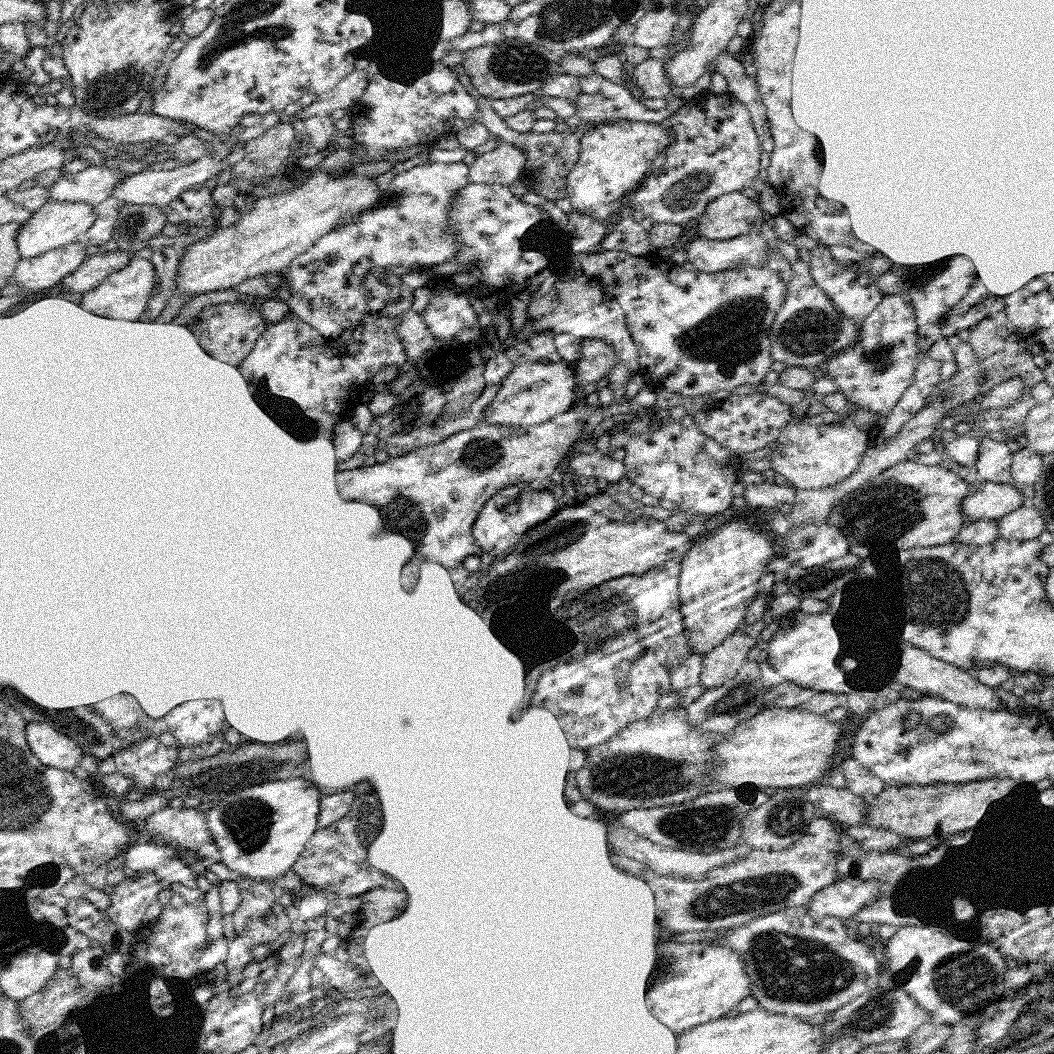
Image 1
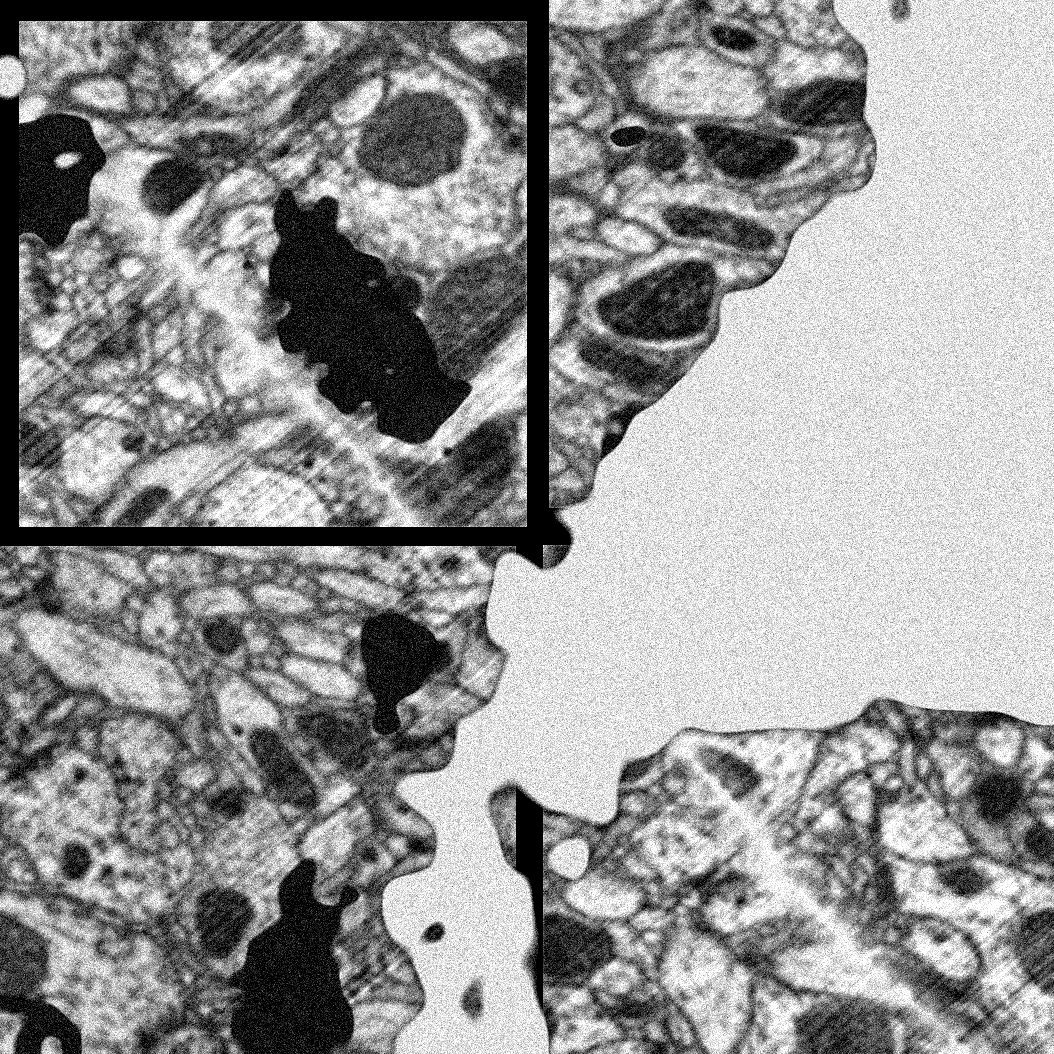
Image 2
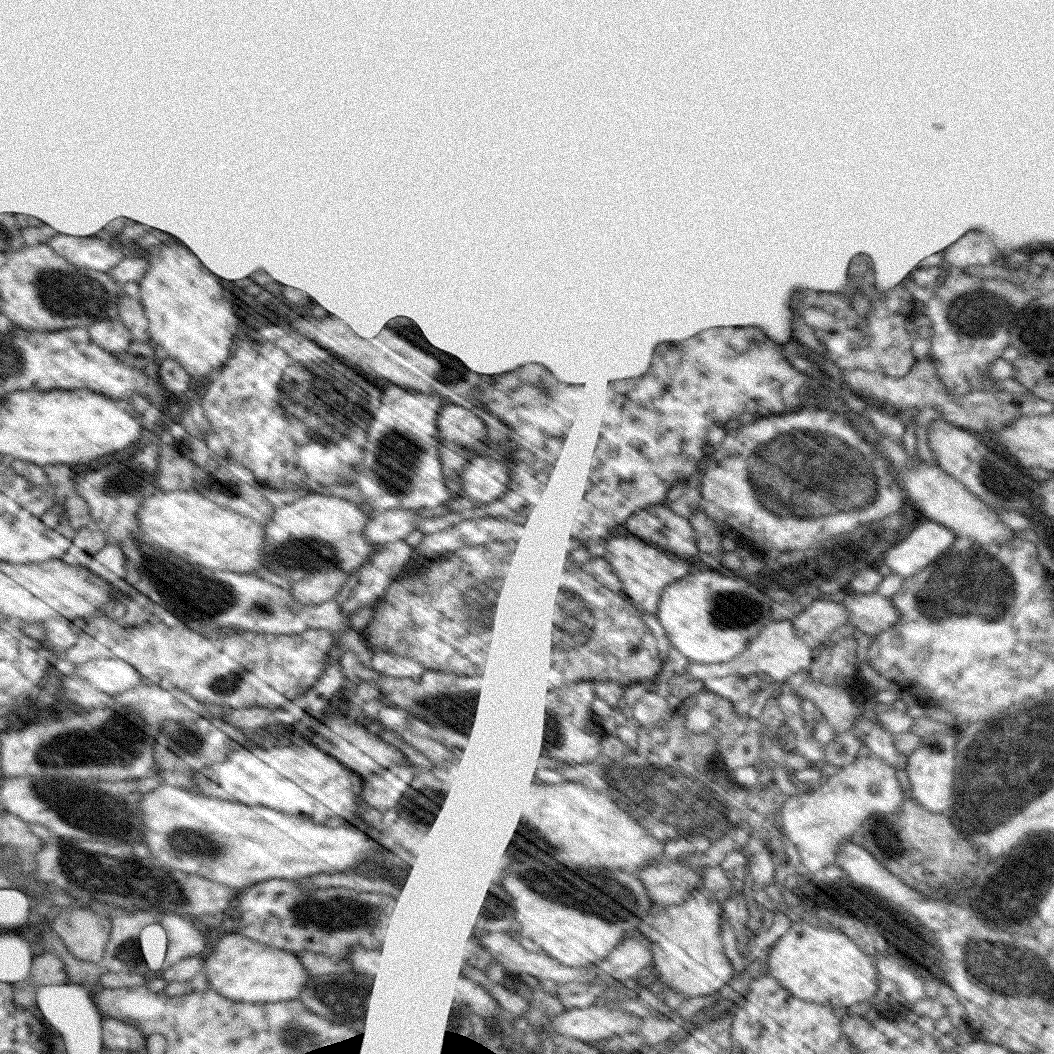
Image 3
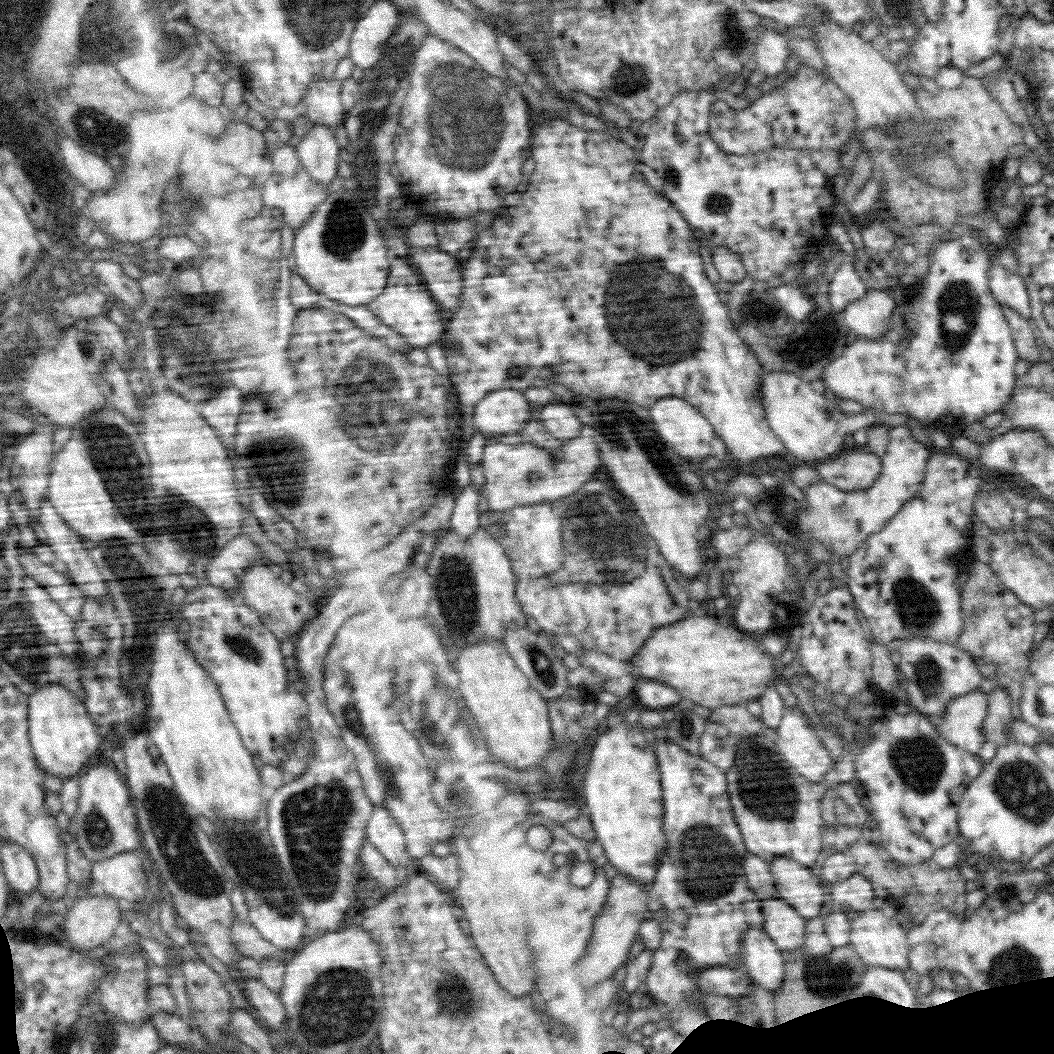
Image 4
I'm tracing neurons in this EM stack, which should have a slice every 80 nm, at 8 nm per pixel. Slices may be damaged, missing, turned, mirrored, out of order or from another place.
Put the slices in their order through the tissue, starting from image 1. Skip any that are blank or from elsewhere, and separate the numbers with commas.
1, 2, 4, 3

